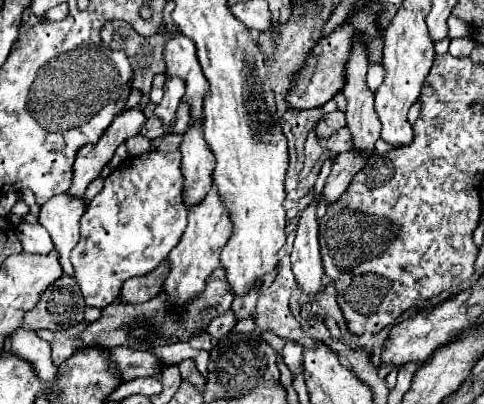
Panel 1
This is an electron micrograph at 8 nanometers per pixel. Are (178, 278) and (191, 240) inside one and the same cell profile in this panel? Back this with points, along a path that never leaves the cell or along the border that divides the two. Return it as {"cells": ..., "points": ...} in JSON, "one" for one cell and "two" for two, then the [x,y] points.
{"cells":"one","points":[[181,267]]}

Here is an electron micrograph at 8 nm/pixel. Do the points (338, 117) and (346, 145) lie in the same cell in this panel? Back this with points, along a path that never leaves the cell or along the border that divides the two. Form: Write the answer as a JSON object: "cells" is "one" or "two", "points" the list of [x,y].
{"cells":"two","points":[[323,143],[324,141],[327,141],[333,134],[335,134],[337,130],[346,127]]}

